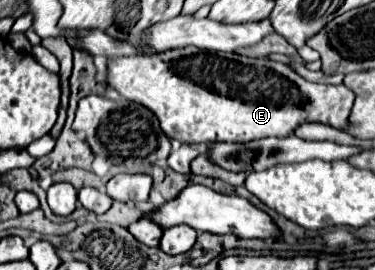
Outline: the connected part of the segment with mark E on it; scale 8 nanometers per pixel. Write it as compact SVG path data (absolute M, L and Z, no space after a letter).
M181 48L181 50L169 50L169 52L149 54L149 56L143 54L143 56L111 58L111 60L107 60L105 82L107 82L107 86L115 88L123 98L127 98L131 102L137 102L137 104L143 104L145 108L153 110L155 116L159 118L161 130L169 138L181 140L185 144L193 144L193 142L207 142L207 144L209 142L249 142L249 140L259 140L259 138L267 138L267 136L281 138L281 136L293 134L293 130L303 122L323 122L323 124L329 124L333 128L343 130L347 126L347 118L349 118L349 112L353 108L353 102L355 102L355 94L345 84L339 84L339 86L315 84L315 82L309 82L309 80L301 78L299 74L295 74L287 64L281 64L281 62L275 62L275 60L269 60L269 58L245 58L245 56L239 56L239 54L233 54L233 52L209 52L209 50L199 50L199 48Z

